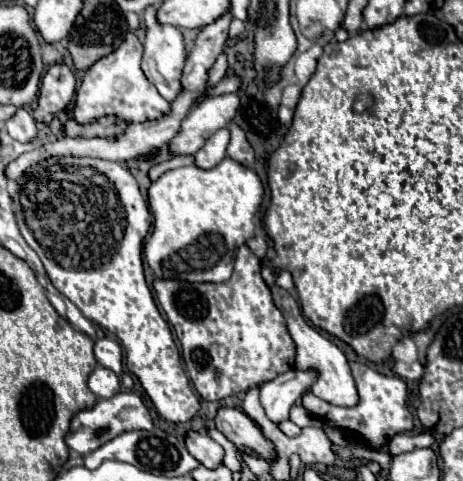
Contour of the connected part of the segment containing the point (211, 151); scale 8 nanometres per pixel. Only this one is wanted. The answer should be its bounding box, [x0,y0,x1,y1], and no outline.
[194,128,230,170]

